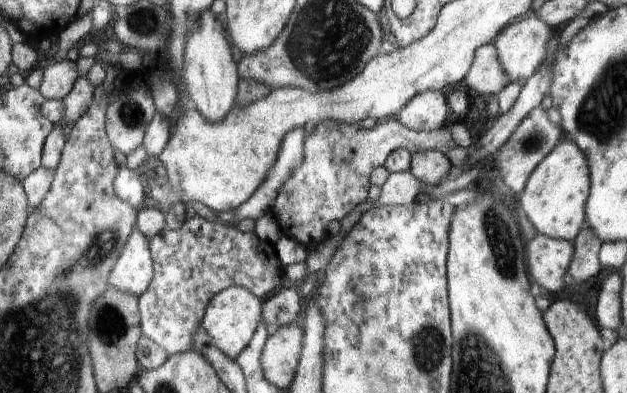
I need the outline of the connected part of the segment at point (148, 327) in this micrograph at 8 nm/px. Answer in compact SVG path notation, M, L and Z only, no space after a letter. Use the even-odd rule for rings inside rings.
M196 215L186 219L178 229L165 227L159 235L149 238L149 243L155 277L149 289L140 296L142 331L146 338L165 349L168 356L192 349L193 338L199 333L209 302L222 290L240 286L253 292L258 299L265 300L276 295L280 288L290 285L286 277L288 266L279 260L277 243L263 242L253 232L242 231L230 222L210 221Z

